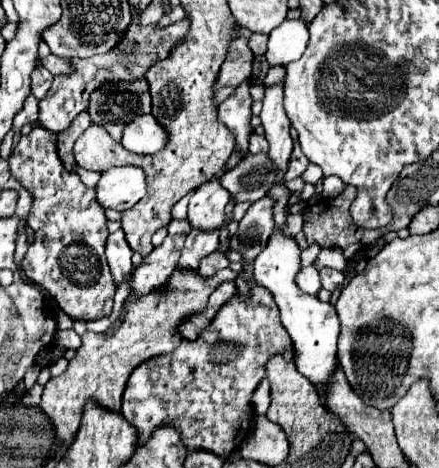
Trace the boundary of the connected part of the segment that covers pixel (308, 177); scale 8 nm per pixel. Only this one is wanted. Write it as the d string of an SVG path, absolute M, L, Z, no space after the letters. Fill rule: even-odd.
M310 163L308 165L308 169L300 175L302 179L304 179L304 183L318 183L324 175L322 175L322 169L318 167L318 165L314 165L314 163Z

